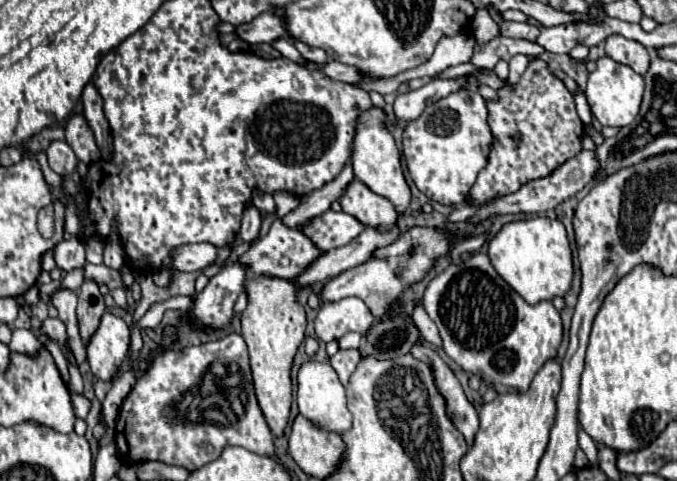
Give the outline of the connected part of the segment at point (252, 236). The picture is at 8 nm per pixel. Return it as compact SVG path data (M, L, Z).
M250 205L250 209L246 209L244 213L244 219L242 219L242 227L240 227L240 241L244 243L252 243L258 239L260 235L260 225L262 225L262 219L260 219L260 213L254 205Z

